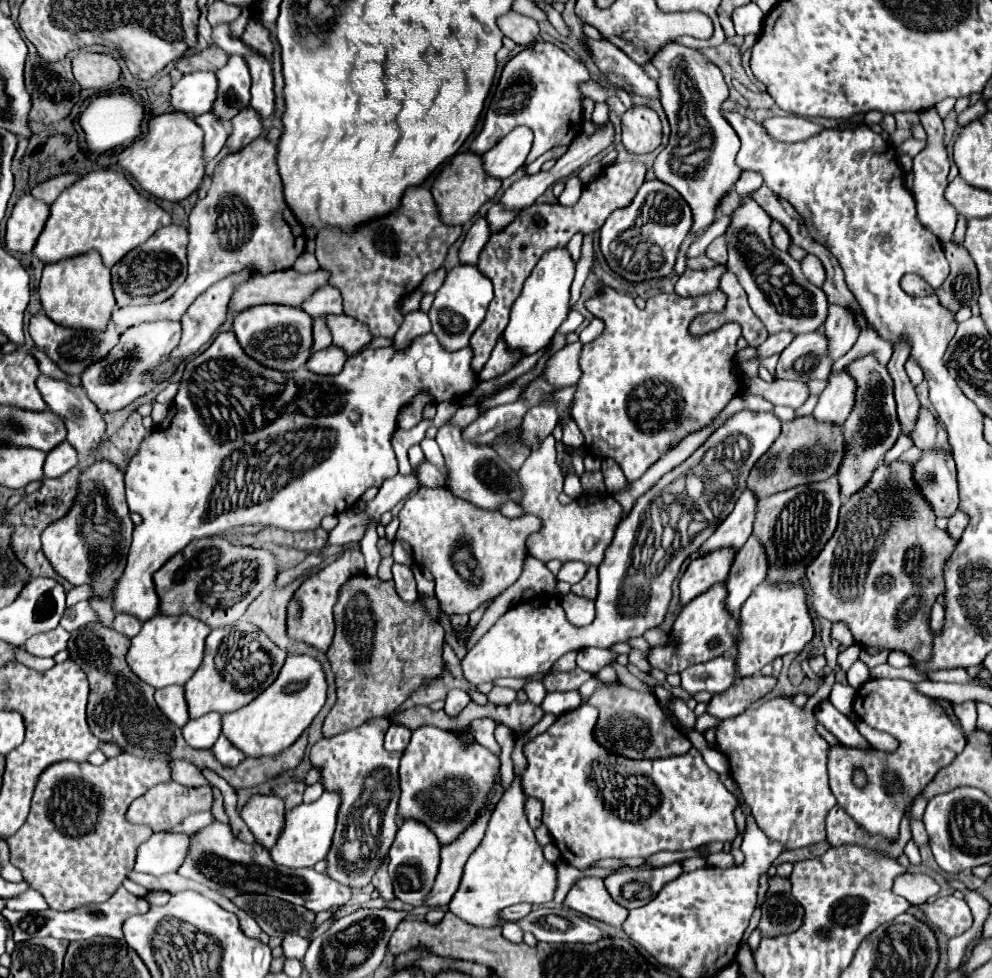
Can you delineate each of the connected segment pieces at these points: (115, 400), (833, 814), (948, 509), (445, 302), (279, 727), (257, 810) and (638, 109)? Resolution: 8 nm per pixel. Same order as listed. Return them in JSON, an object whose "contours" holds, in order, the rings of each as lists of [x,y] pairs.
{"contours":[[[[150,321],[128,327],[120,335],[116,347],[108,353],[108,357],[102,357],[100,361],[94,361],[92,365],[88,365],[88,369],[84,369],[82,387],[102,413],[118,411],[152,391],[152,373],[156,373],[164,365],[164,361],[168,361],[168,353],[172,353],[178,343],[180,321]]],[[[838,805],[834,809],[830,809],[830,813],[826,817],[826,833],[828,833],[828,843],[830,845],[836,845],[836,847],[838,845],[858,845],[858,847],[866,847],[870,851],[876,851],[878,855],[886,853],[886,857],[890,857],[890,859],[898,859],[904,853],[906,843],[912,839],[912,833],[908,829],[908,817],[902,817],[900,839],[896,843],[888,843],[882,837],[868,835]]],[[[926,449],[920,459],[912,463],[912,479],[920,489],[922,497],[932,505],[936,517],[950,517],[958,509],[958,483],[956,483],[956,465],[948,451],[944,449]]],[[[456,265],[446,273],[444,285],[436,291],[436,299],[428,311],[430,321],[432,321],[432,333],[438,337],[438,341],[448,349],[448,351],[458,351],[464,345],[468,345],[470,335],[474,329],[482,323],[486,309],[492,301],[492,281],[484,277],[476,265]]],[[[290,655],[276,681],[246,707],[222,715],[222,735],[246,757],[276,755],[288,749],[312,723],[326,701],[326,679],[316,659],[308,655]]],[[[252,797],[242,809],[242,819],[254,833],[256,841],[270,849],[280,839],[280,829],[284,829],[284,801],[280,797]]],[[[634,105],[622,115],[622,143],[630,153],[650,153],[660,145],[662,125],[654,109]]]]}

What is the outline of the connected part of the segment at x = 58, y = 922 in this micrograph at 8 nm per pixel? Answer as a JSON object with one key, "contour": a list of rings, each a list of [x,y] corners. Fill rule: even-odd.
{"contour":[[[118,887],[118,891],[106,901],[106,903],[92,903],[88,907],[80,907],[74,911],[10,911],[2,909],[2,917],[10,923],[12,927],[12,937],[16,943],[28,941],[32,937],[54,937],[54,939],[66,939],[66,941],[76,941],[76,939],[90,939],[90,937],[112,937],[112,939],[122,939],[122,925],[128,917],[140,915],[148,911],[148,901],[142,897],[130,895],[124,887]]]}

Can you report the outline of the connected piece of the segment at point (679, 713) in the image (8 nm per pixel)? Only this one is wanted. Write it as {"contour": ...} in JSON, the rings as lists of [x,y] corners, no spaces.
{"contour":[[[674,698],[670,704],[670,708],[673,714],[687,729],[694,730],[696,715],[687,707],[683,700]]]}

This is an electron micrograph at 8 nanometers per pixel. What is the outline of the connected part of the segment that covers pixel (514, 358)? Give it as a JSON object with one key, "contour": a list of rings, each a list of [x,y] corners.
{"contour":[[[500,335],[500,341],[496,343],[496,349],[492,351],[492,357],[486,361],[486,365],[478,374],[481,381],[490,381],[496,379],[500,375],[504,375],[508,369],[512,369],[512,365],[516,365],[520,361],[520,353],[516,351],[508,351],[504,337]]]}

